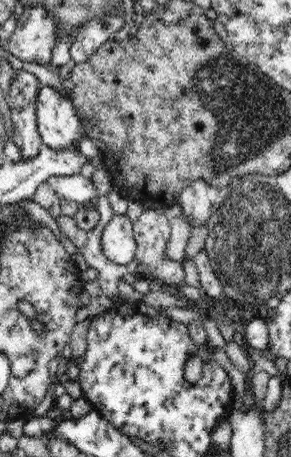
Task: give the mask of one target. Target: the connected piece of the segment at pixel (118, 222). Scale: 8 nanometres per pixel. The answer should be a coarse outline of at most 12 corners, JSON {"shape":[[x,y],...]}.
{"shape":[[114,215],[98,232],[102,254],[118,265],[135,260],[133,222]]}

